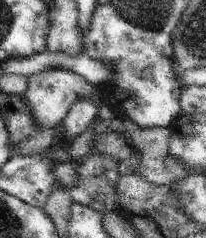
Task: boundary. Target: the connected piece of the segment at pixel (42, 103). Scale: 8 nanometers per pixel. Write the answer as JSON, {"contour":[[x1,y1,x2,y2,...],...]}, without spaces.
{"contour":[[47,68,43,72,31,74,28,83,27,91,24,92,25,100,31,108,33,122,37,122,37,126,43,126,43,128,60,124,77,100,91,100,97,108,103,104,100,87,91,84,85,76,81,76,75,70,71,72,67,68]]}

